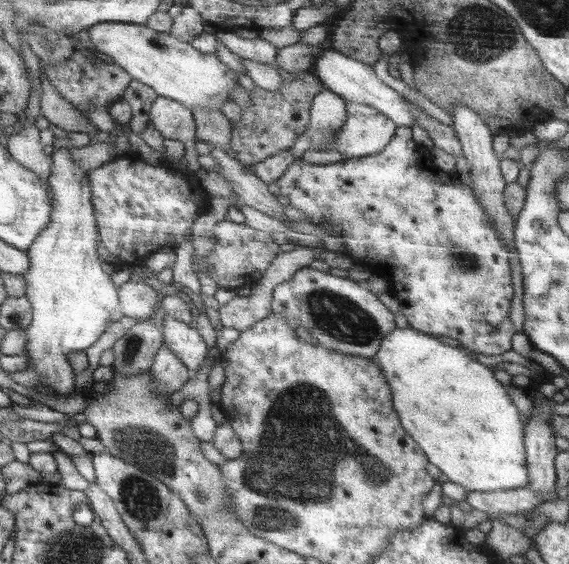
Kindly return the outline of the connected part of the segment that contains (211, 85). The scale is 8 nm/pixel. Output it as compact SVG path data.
M98 23L88 31L88 38L99 52L126 68L133 79L152 87L159 96L178 100L190 109L202 106L208 110L222 110L222 104L230 100L232 88L239 85L238 75L214 53L200 53L190 42L182 42L168 33L159 33L147 25Z

